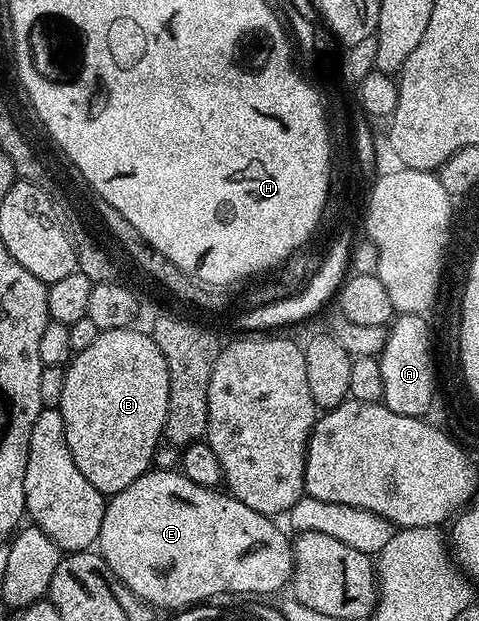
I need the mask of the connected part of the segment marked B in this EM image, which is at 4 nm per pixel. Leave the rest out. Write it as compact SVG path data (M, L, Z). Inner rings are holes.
M136 327L126 329L105 329L99 332L97 339L93 339L90 347L85 347L85 351L74 354L65 369L65 387L61 391L61 399L57 406L63 422L65 423L65 439L69 443L69 451L73 455L73 463L77 463L77 471L97 487L104 495L114 495L120 493L133 479L137 479L142 473L152 468L155 457L155 448L159 445L159 437L164 436L167 427L167 408L169 407L169 367L165 363L165 355L161 355L161 347L153 340L150 332L143 333Z

